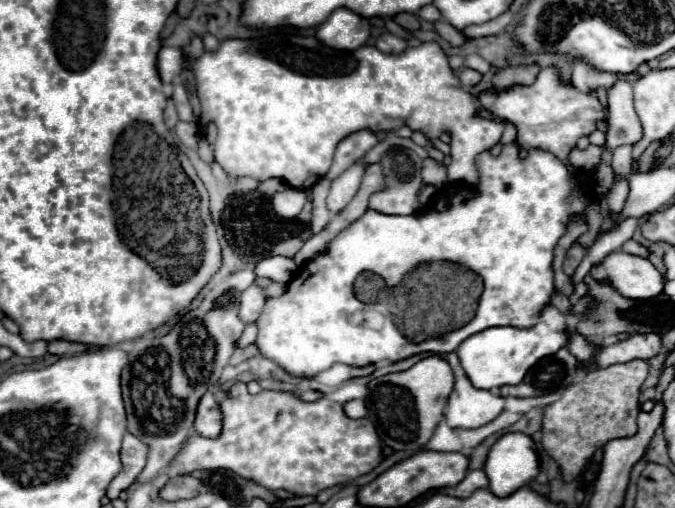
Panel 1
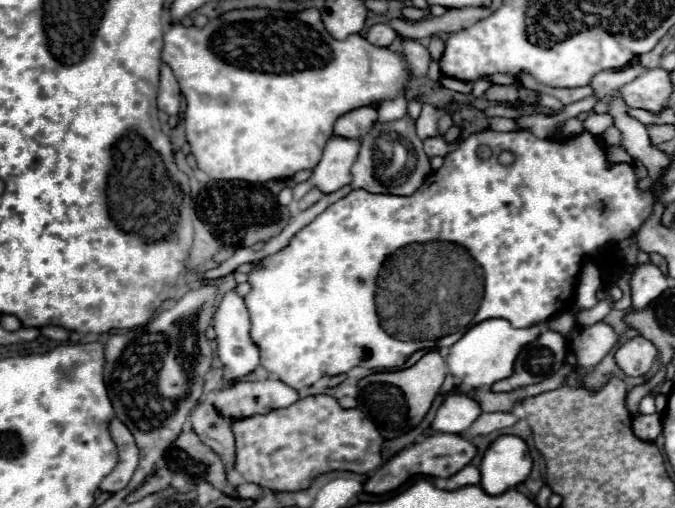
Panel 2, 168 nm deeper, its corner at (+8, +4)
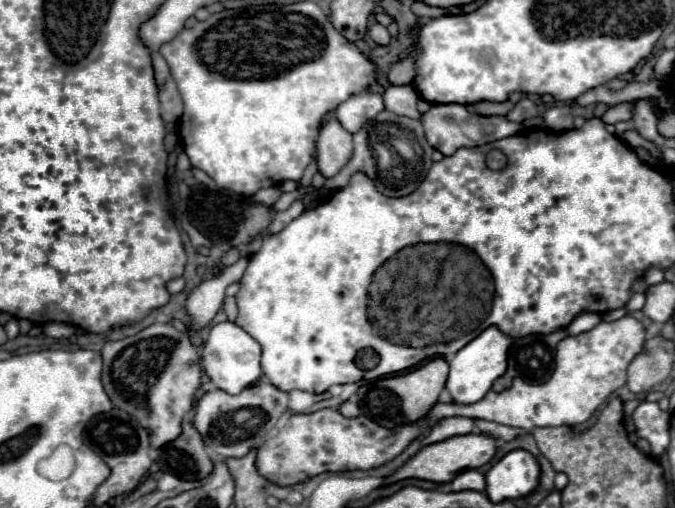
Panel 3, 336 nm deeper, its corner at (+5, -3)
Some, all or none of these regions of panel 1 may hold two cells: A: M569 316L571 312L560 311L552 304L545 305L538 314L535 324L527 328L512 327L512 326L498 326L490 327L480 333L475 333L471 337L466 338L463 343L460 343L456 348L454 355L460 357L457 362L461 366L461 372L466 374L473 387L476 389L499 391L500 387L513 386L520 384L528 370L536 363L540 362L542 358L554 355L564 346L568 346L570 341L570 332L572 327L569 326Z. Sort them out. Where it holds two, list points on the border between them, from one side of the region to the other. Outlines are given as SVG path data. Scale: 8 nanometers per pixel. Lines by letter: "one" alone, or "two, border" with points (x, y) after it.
A: one

